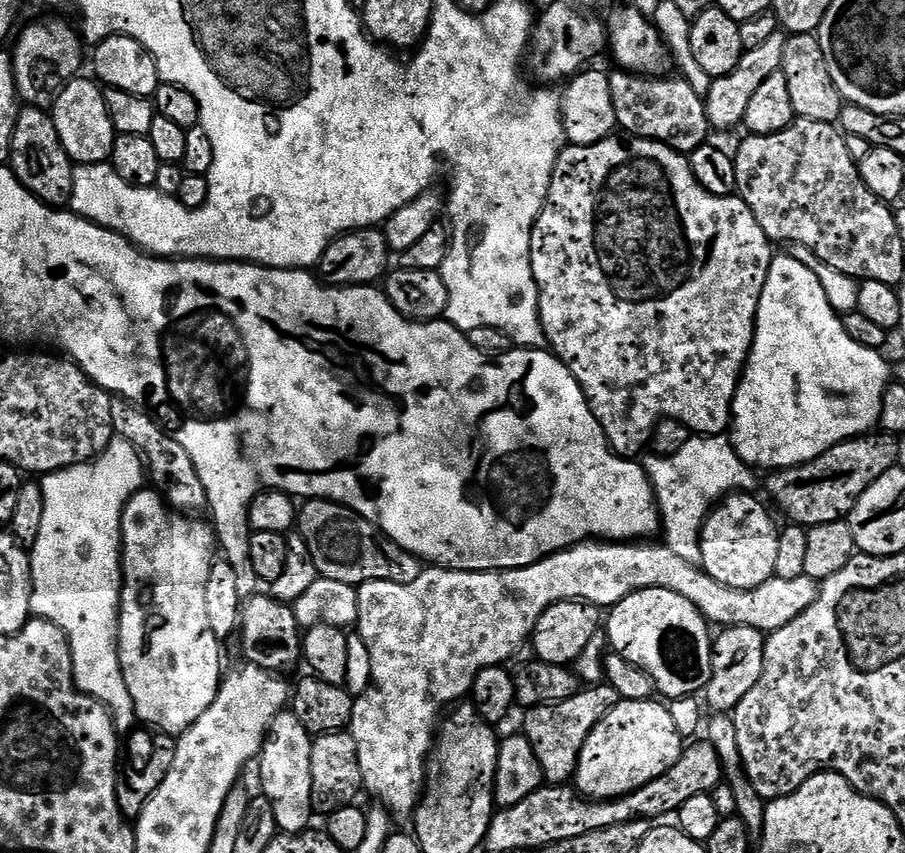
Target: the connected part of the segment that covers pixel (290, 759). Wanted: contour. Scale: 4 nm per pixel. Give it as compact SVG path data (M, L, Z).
M285 710L274 718L274 722L268 727L268 733L264 739L264 749L258 757L260 764L260 784L263 795L268 797L270 806L274 806L274 818L276 827L281 833L295 834L309 831L308 824L314 819L312 811L312 791L310 790L310 750L312 749L313 737L309 736L306 726L298 722L298 718L291 710Z

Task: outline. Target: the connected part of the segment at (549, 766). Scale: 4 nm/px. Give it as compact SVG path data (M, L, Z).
M600 682L597 688L587 688L585 687L577 692L574 698L561 704L544 704L541 708L530 708L523 713L522 734L530 742L530 746L534 746L534 758L538 758L538 766L542 766L542 774L549 785L567 785L575 777L578 758L586 738L594 730L594 726L598 726L600 719L621 701L620 695L607 682Z

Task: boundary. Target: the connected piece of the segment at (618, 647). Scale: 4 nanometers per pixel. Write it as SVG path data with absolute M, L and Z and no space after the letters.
M651 588L630 594L622 598L610 609L606 616L606 632L611 651L622 654L626 662L642 669L652 679L655 691L669 701L677 700L683 696L696 696L703 693L708 686L708 679L712 673L712 642L713 633L704 616L690 601L682 598L682 594L674 594L674 590Z

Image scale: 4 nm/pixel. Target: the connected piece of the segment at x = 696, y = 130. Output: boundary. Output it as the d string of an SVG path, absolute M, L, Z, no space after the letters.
M623 70L613 71L608 77L610 82L610 98L614 98L614 114L616 123L628 136L640 136L644 140L657 140L670 146L676 152L690 154L698 150L708 139L710 125L708 122L708 105L705 97L694 94L694 86L683 78L664 80L668 78L653 78L643 74L633 74Z

